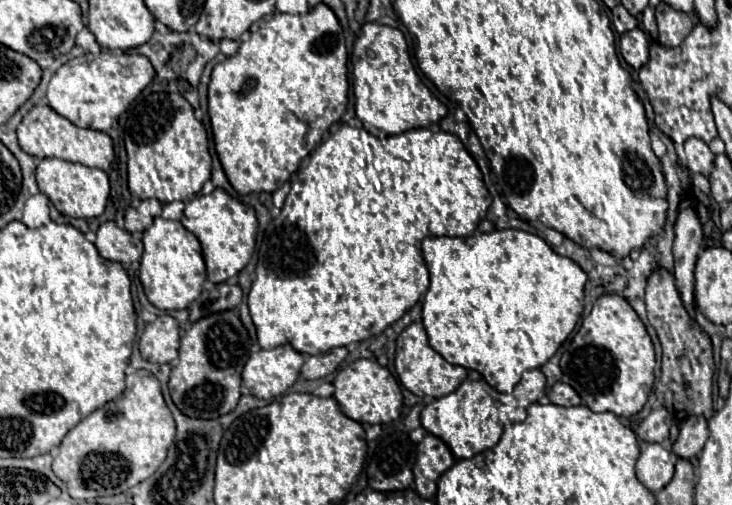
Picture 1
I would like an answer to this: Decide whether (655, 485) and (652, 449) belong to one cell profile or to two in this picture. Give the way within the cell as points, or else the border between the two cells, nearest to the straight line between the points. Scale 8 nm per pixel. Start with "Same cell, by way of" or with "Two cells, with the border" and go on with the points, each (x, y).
Same cell, by way of (647, 472)

